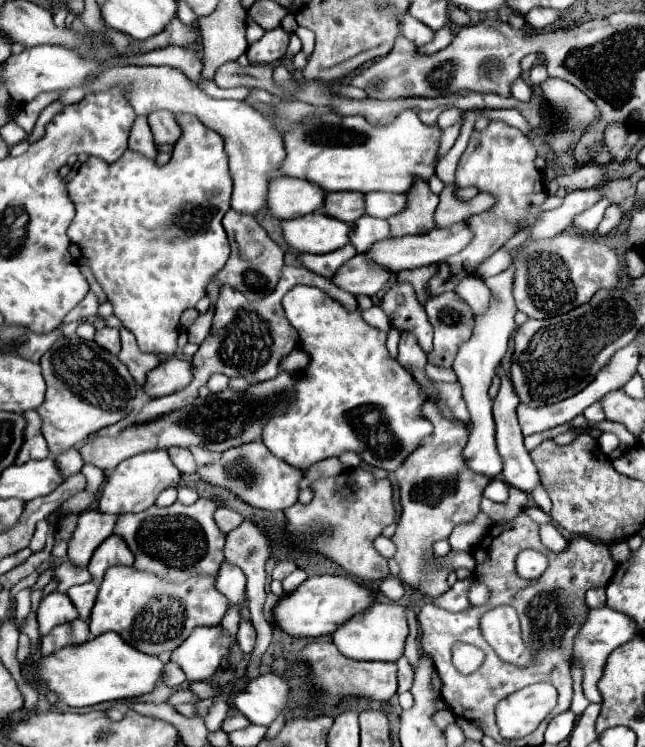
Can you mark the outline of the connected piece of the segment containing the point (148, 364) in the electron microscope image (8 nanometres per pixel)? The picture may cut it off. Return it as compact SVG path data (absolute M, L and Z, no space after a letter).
M120 328L120 338L122 338L122 350L118 354L118 358L126 364L126 368L130 370L130 374L134 376L134 380L138 384L144 384L144 376L148 370L156 368L160 364L160 358L154 354L146 354L136 346L136 340L132 336L130 330Z

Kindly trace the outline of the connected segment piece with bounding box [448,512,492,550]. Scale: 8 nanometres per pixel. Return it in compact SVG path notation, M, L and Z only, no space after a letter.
M480 512L472 522L458 524L452 530L448 542L450 542L452 550L472 550L478 542L482 542L482 538L490 530L490 526L492 526L490 516L486 516L484 512Z

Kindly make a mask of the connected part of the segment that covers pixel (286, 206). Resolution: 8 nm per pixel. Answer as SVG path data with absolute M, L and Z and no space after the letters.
M274 176L268 184L266 210L270 216L286 220L312 214L322 208L324 190L306 180L290 176Z

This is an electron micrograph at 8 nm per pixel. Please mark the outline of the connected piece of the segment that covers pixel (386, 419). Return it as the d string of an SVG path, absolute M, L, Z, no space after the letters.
M294 286L282 298L286 318L300 334L300 344L310 356L310 364L300 372L300 380L294 384L292 404L286 412L268 418L262 430L262 442L266 448L286 464L306 470L312 464L340 456L342 452L356 452L366 464L396 472L404 460L422 444L426 436L432 434L430 420L424 418L424 394L416 380L390 358L386 348L386 332L370 328L360 310L346 310L340 302L332 300L326 292L310 286Z

